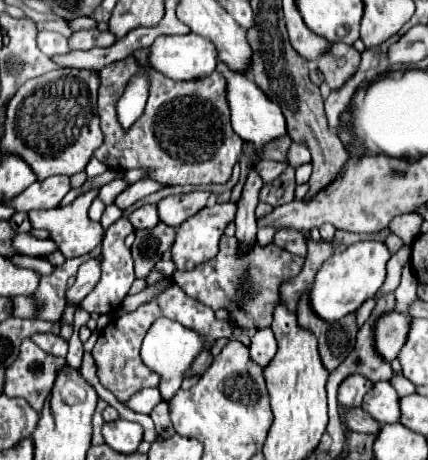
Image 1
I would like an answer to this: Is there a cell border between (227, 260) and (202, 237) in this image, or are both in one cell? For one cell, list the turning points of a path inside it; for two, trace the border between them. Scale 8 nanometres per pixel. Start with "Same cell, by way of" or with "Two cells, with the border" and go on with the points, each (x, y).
Two cells, with the border (176, 270), (190, 271), (200, 266), (200, 264), (205, 264), (208, 260), (212, 260), (219, 252), (219, 241), (223, 235)

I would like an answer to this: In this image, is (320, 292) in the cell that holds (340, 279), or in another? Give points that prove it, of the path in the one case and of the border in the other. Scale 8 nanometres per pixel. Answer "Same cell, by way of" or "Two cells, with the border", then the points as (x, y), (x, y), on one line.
Same cell, by way of (330, 288)

